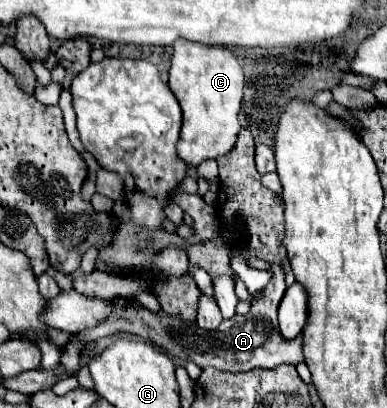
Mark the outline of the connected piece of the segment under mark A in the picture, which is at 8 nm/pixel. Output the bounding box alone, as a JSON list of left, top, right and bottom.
[61,265,305,373]

